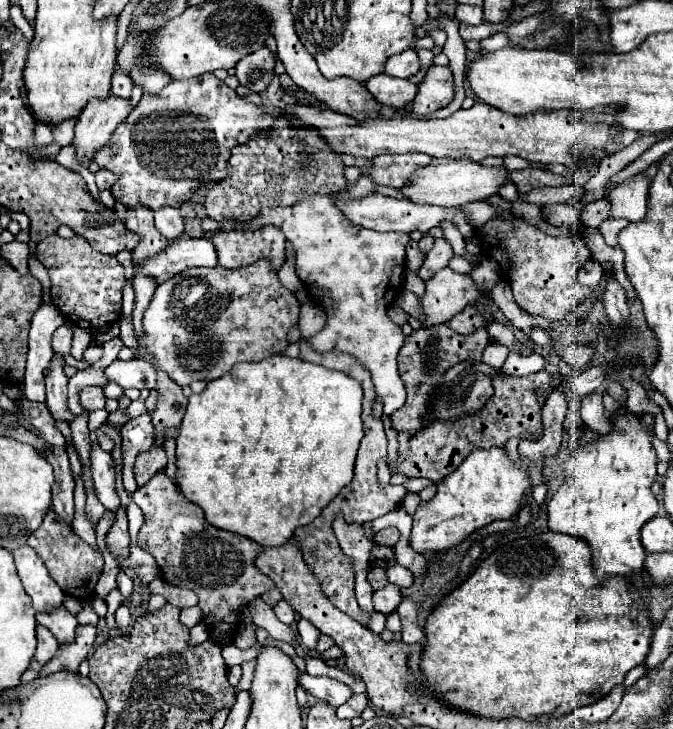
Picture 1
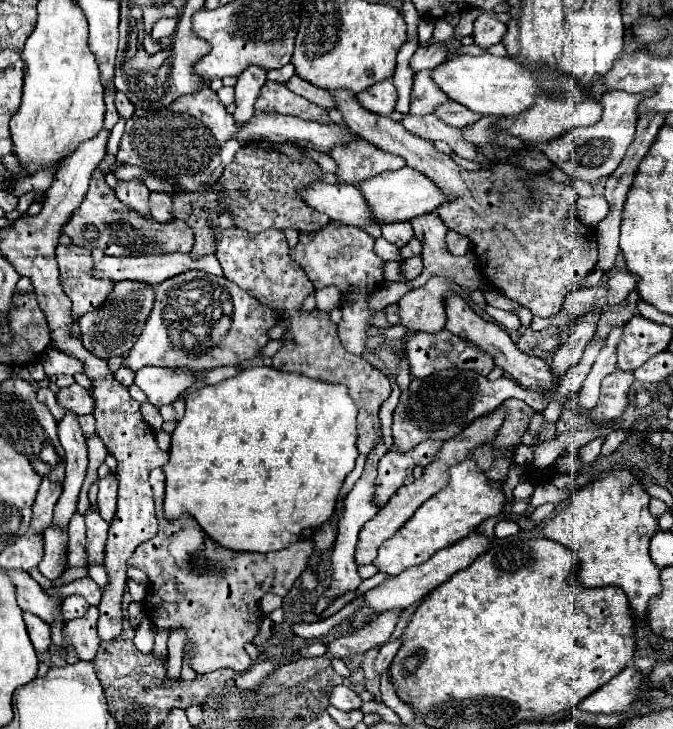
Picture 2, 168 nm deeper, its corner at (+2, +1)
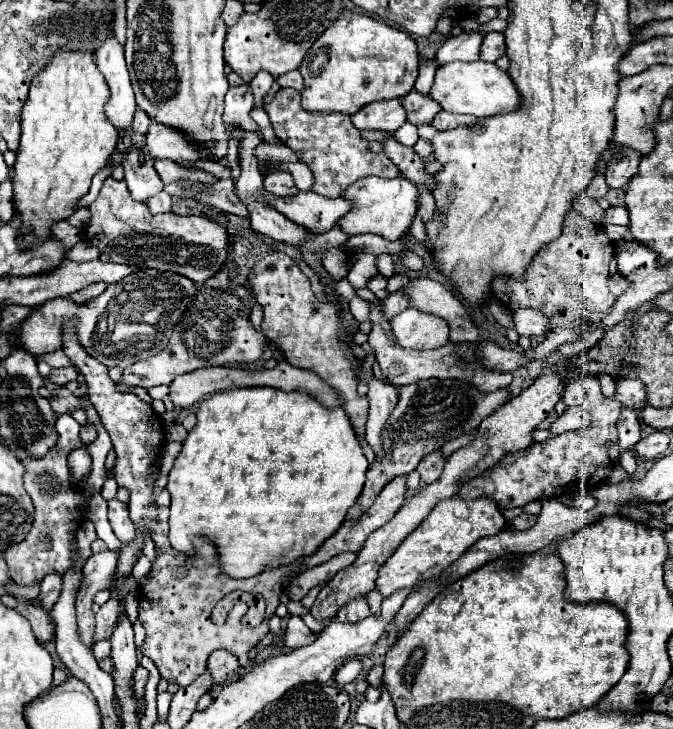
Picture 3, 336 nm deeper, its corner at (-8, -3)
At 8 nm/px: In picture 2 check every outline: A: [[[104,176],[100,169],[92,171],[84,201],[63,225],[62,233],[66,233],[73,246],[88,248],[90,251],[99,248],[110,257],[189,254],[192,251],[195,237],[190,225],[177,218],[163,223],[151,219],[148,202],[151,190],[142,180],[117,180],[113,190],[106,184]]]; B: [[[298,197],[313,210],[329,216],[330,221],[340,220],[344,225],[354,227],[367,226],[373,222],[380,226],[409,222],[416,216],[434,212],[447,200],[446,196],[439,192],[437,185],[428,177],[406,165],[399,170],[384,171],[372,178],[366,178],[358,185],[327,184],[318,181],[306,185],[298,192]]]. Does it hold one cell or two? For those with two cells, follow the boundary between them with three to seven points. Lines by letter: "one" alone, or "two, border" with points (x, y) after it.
A: two, border (115, 190), (115, 195), (127, 206), (136, 209), (142, 215), (150, 217)
B: two, border (357, 185), (369, 208), (373, 221)

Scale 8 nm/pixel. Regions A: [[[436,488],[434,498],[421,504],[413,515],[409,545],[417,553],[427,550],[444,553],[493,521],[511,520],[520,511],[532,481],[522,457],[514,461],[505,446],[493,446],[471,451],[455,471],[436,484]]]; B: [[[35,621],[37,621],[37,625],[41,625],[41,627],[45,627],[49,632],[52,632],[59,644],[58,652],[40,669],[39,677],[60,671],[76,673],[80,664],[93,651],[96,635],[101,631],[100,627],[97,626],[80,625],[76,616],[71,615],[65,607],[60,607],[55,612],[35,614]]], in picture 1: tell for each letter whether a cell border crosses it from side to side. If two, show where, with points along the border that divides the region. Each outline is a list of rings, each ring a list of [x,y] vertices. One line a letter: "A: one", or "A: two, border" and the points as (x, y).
A: one
B: two, border (78, 623), (75, 628), (75, 638), (73, 641), (59, 645)

